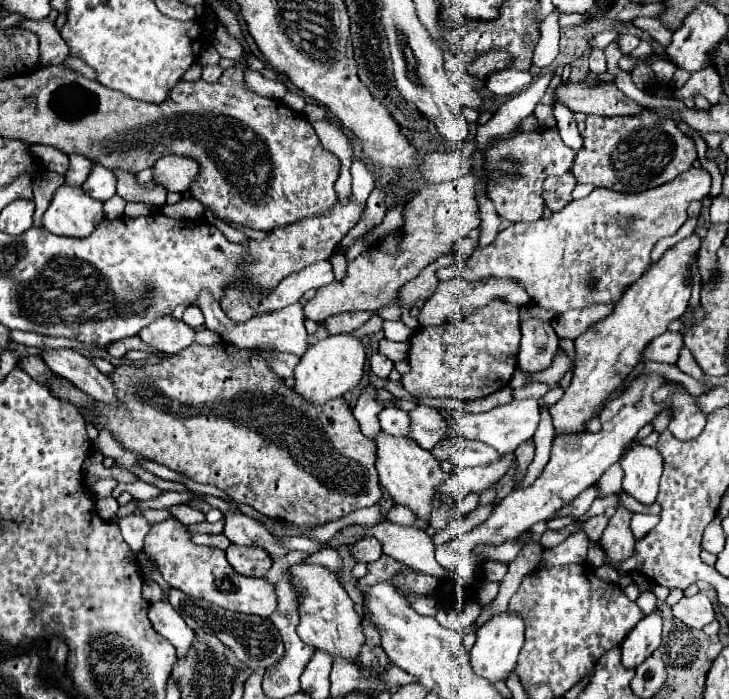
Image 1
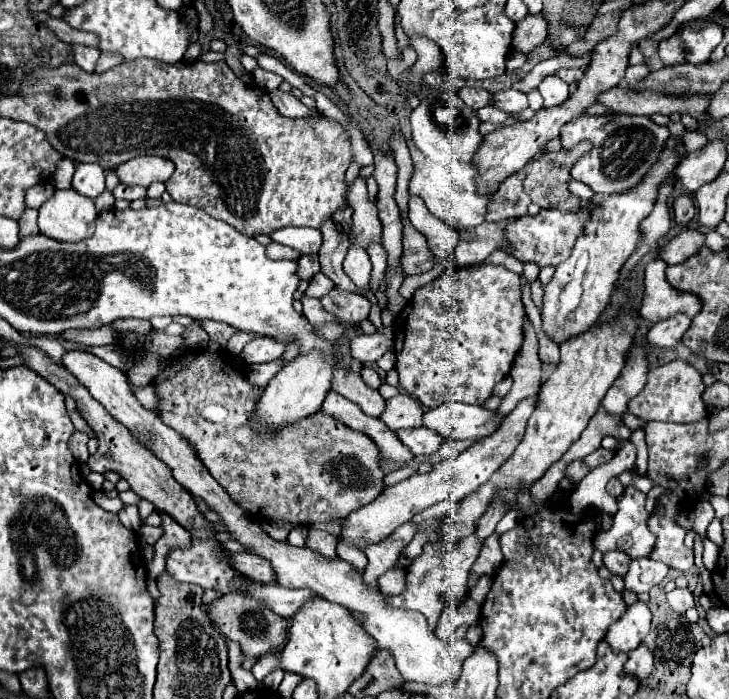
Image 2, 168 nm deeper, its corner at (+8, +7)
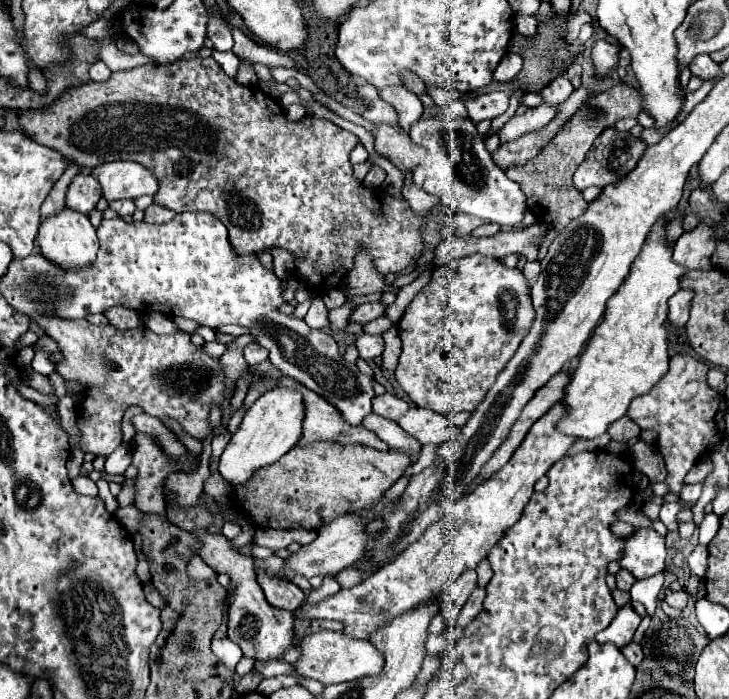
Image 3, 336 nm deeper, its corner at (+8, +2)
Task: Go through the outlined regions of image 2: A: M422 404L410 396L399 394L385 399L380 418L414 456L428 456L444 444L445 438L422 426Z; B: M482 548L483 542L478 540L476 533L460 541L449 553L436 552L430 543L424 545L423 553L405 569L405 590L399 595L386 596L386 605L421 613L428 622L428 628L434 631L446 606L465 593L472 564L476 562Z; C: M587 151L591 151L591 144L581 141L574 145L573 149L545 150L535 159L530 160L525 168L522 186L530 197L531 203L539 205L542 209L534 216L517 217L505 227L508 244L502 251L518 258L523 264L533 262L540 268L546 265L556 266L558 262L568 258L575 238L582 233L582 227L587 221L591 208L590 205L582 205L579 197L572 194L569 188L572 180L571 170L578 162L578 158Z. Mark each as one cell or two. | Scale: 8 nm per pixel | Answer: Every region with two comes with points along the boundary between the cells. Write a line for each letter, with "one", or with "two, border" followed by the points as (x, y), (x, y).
A: two, border (421, 426), (395, 428), (393, 430)
B: one
C: two, border (582, 205), (575, 211), (563, 211), (557, 208), (542, 209)

